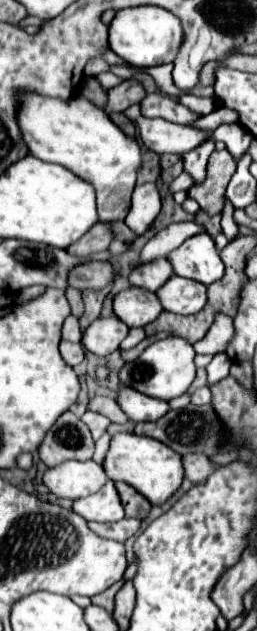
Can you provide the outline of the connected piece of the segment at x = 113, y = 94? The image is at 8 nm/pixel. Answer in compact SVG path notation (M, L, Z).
M124 80L122 84L110 88L108 94L108 104L106 104L106 112L122 112L132 104L140 104L146 96L144 86L138 80Z

